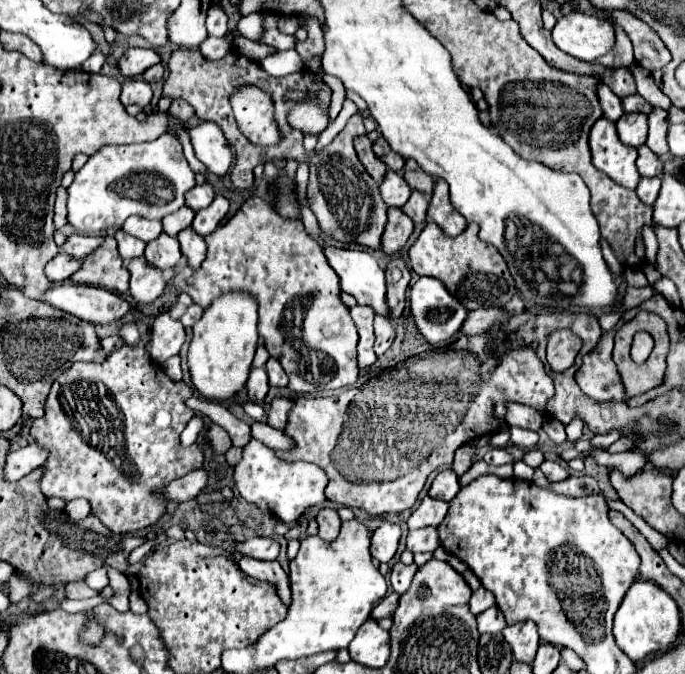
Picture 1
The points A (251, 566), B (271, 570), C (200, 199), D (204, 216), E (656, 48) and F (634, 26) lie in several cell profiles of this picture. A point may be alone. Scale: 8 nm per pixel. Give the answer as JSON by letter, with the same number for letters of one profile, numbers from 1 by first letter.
{"A":1,"B":1,"C":2,"D":3,"E":4,"F":4}

